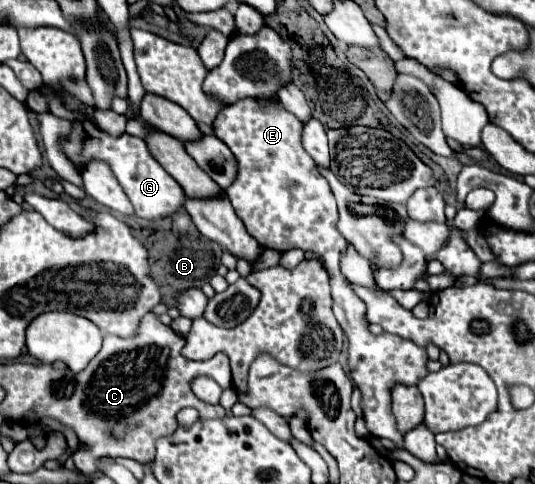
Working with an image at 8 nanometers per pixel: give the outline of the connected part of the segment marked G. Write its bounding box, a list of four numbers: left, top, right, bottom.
[41,87,187,221]

